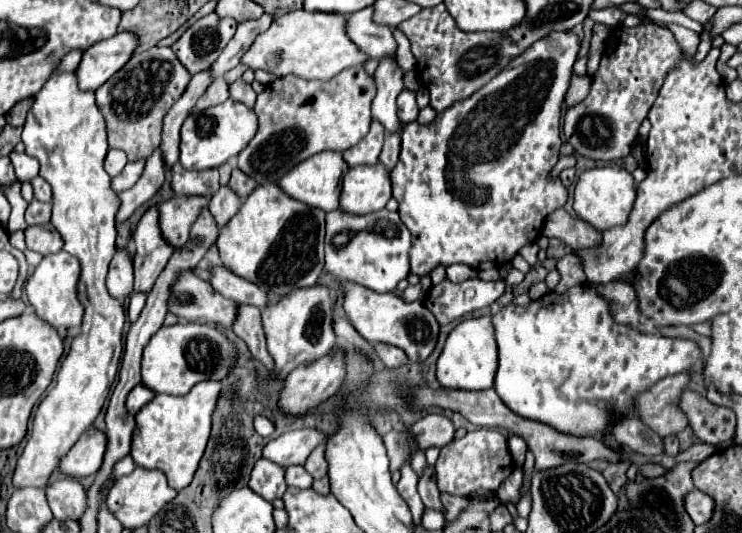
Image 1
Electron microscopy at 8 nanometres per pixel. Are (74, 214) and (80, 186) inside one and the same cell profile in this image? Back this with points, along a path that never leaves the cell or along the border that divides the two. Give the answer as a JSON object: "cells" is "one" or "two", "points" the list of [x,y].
{"cells":"one","points":[[75,200]]}

